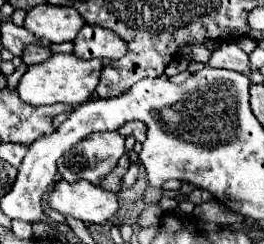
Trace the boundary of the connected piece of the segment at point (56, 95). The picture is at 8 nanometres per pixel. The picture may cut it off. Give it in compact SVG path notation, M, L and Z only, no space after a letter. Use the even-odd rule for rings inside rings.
M52 54L52 58L48 58L42 64L36 66L28 66L28 70L24 72L24 76L18 82L18 96L32 106L42 106L42 104L72 104L78 106L82 102L86 102L90 98L90 94L94 92L94 88L98 86L98 78L100 78L100 70L102 64L100 60L80 60L74 54Z

